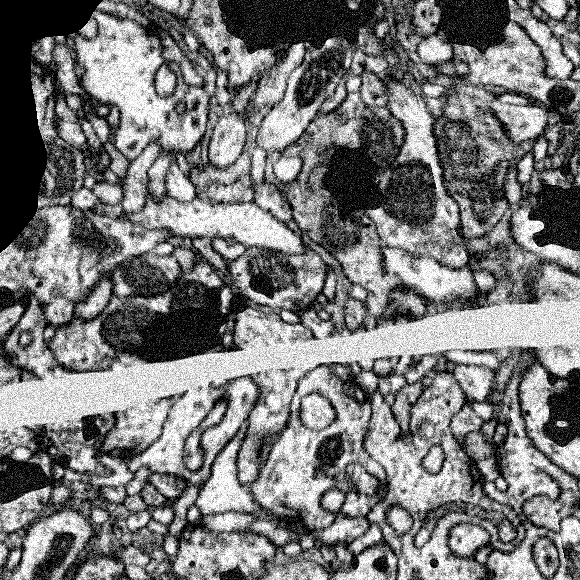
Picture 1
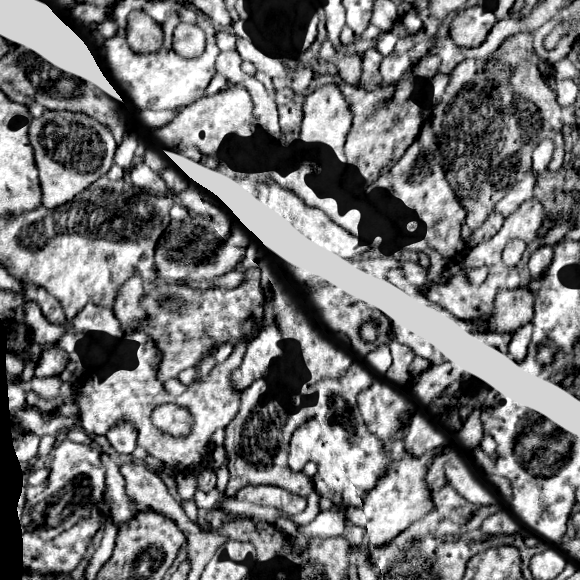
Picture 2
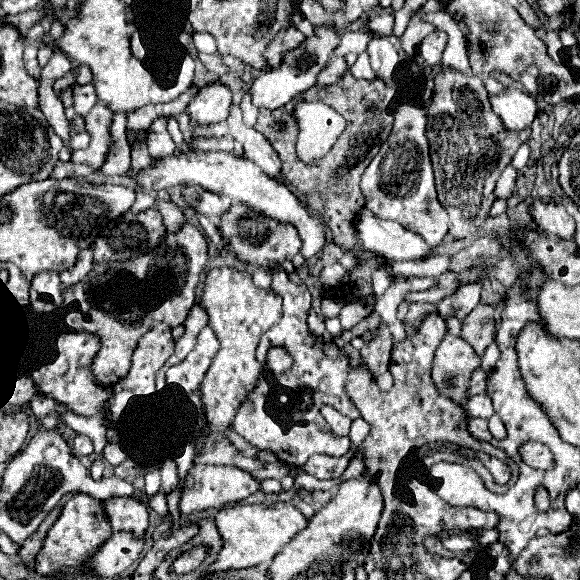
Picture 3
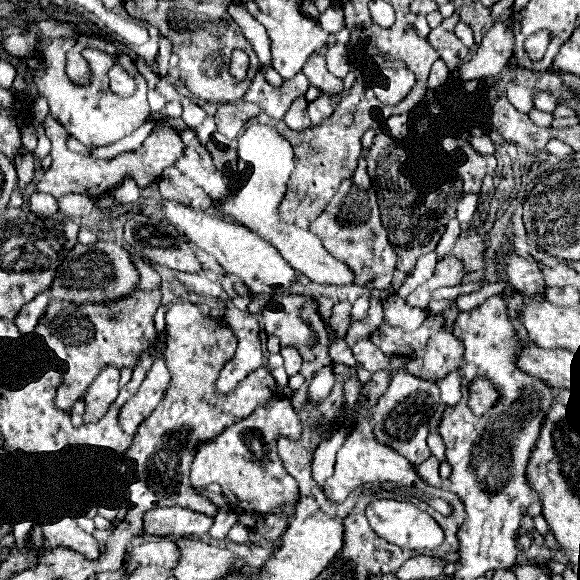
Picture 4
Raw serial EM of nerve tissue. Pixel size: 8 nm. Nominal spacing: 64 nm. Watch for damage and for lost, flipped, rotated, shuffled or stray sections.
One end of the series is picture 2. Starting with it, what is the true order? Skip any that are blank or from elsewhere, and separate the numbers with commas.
2, 4, 3, 1

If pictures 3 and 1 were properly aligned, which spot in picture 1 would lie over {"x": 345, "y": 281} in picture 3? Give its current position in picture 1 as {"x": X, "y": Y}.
{"x": 368, "y": 312}

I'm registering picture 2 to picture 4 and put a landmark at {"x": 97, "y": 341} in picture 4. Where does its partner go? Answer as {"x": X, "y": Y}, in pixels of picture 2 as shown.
{"x": 195, "y": 312}

